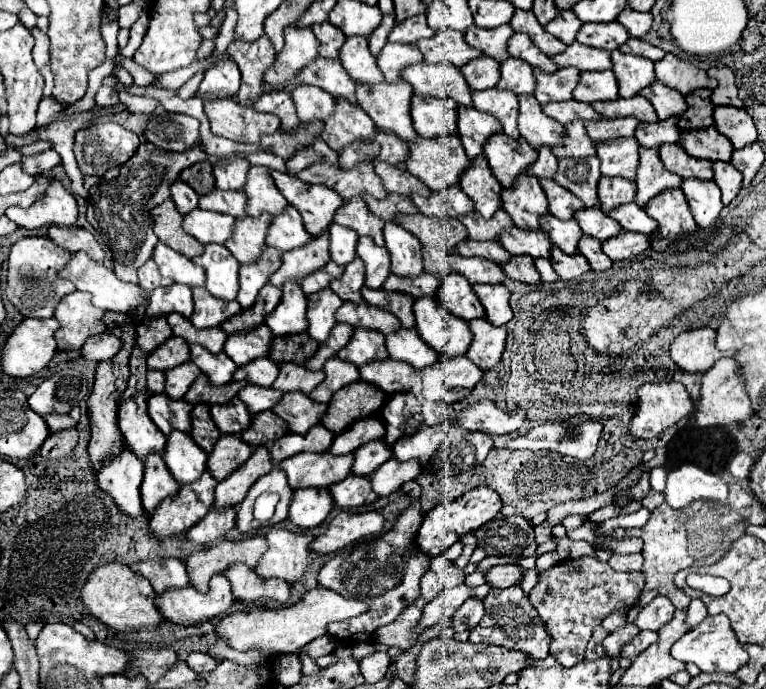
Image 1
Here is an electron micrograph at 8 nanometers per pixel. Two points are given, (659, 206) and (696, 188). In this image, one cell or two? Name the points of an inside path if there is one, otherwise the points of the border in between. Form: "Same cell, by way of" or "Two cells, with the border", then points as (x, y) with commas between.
Two cells, with the border (680, 188), (682, 189), (683, 194), (686, 196), (688, 205), (690, 206), (690, 211), (694, 216), (695, 222), (697, 223), (697, 227)

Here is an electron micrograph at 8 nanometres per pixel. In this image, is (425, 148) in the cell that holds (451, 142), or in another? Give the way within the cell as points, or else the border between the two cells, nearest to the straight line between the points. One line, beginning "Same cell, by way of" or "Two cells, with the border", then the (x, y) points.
Same cell, by way of (438, 149)

